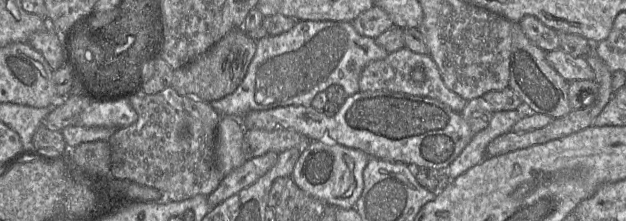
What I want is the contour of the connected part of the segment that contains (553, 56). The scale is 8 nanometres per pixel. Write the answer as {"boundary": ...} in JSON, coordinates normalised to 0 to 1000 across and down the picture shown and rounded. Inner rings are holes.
{"boundary":[[[891,217],[872,235],[872,271],[906,371],[949,362],[949,326],[933,253],[914,253]]]}

